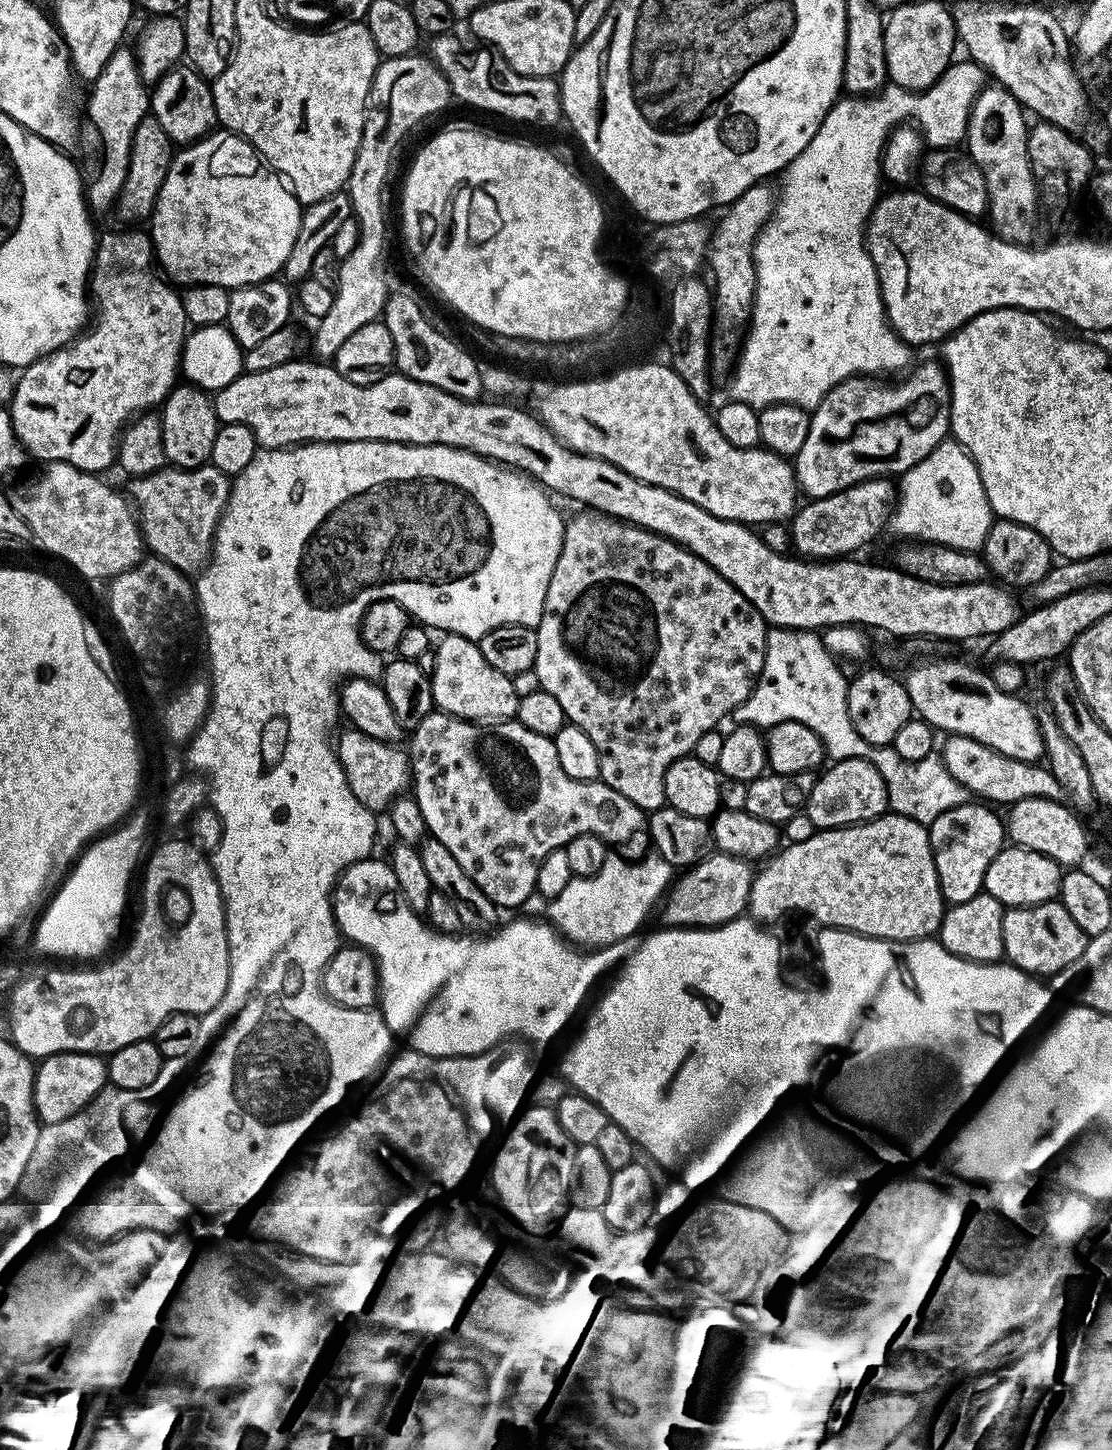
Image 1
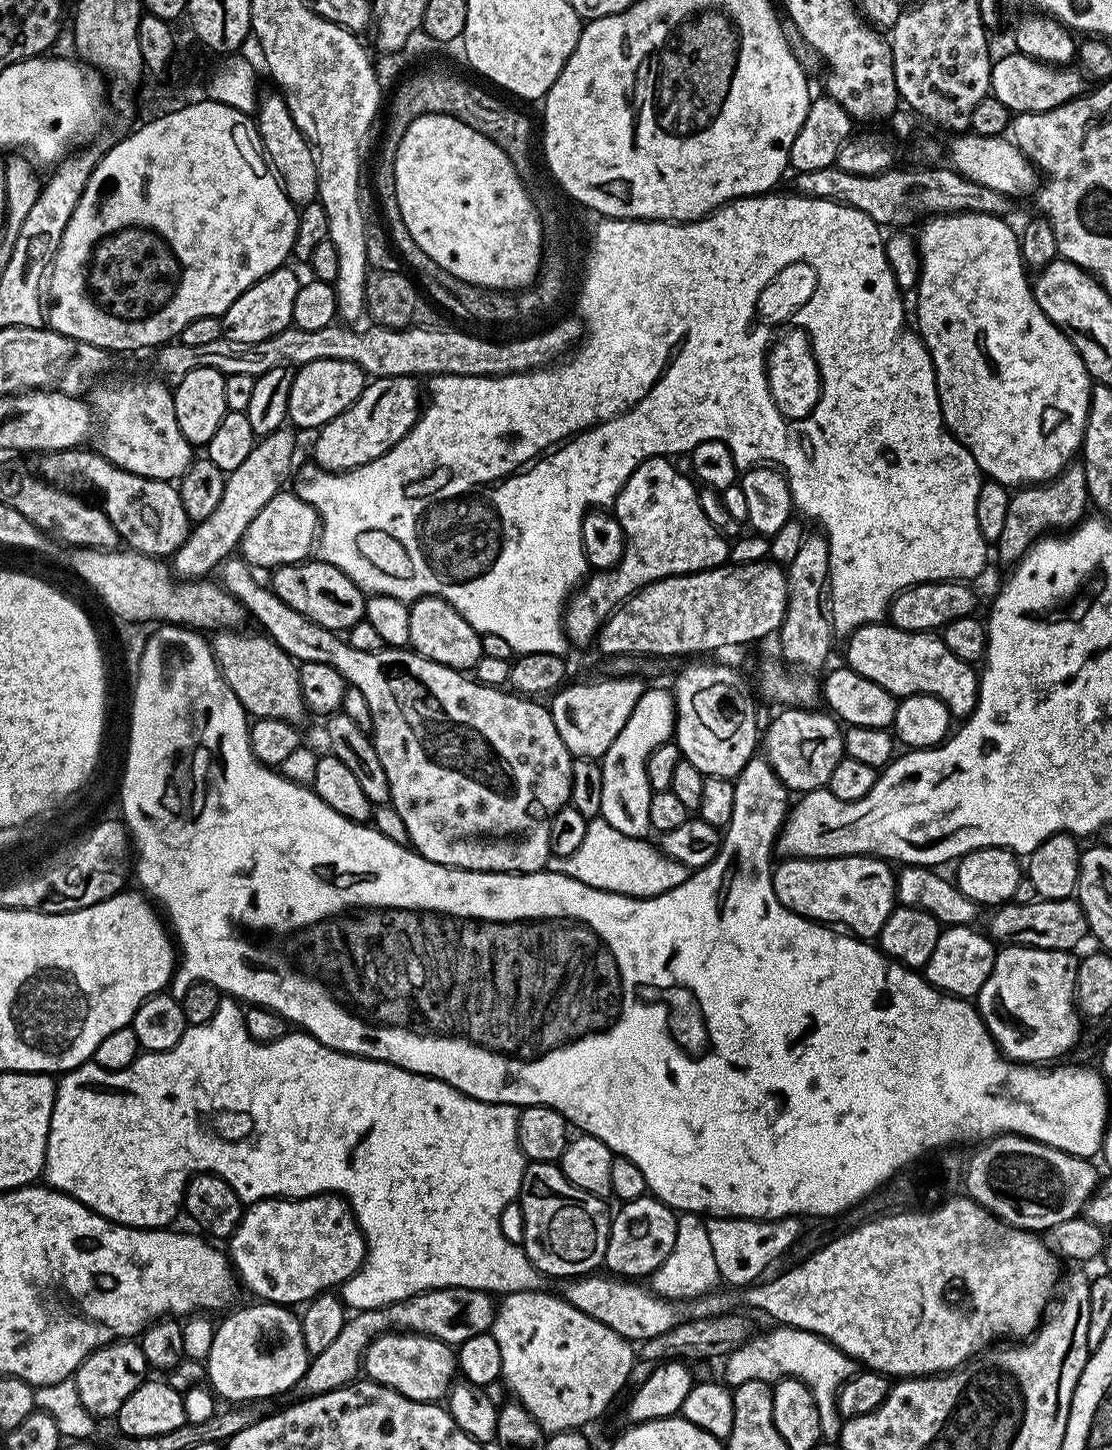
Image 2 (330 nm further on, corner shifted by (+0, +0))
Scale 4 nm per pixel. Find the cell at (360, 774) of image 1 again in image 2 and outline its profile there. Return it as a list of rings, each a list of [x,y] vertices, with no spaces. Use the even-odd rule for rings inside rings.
[[[220,630],[217,631],[215,635],[216,637],[211,637],[210,643],[212,645],[212,653],[216,659],[216,664],[218,667],[220,667],[222,678],[228,683],[230,690],[234,690],[234,694],[238,698],[238,702],[241,704],[241,706],[243,706],[245,712],[248,713],[249,717],[259,718],[261,720],[265,720],[266,718],[282,718],[286,722],[299,725],[301,723],[300,719],[302,719],[303,716],[306,716],[306,709],[304,706],[304,699],[302,698],[300,670],[297,661],[293,660],[290,654],[283,652],[283,650],[281,650],[270,637],[263,634],[257,634],[257,636],[247,636],[247,634],[244,633],[244,630]]]

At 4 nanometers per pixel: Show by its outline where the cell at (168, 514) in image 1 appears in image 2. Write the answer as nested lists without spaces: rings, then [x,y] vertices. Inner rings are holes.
[[[281,490],[270,498],[270,502],[258,511],[246,527],[244,536],[240,538],[239,555],[256,570],[275,570],[281,564],[301,563],[313,555],[321,523],[313,504],[307,504],[302,498],[298,498],[295,491]]]

